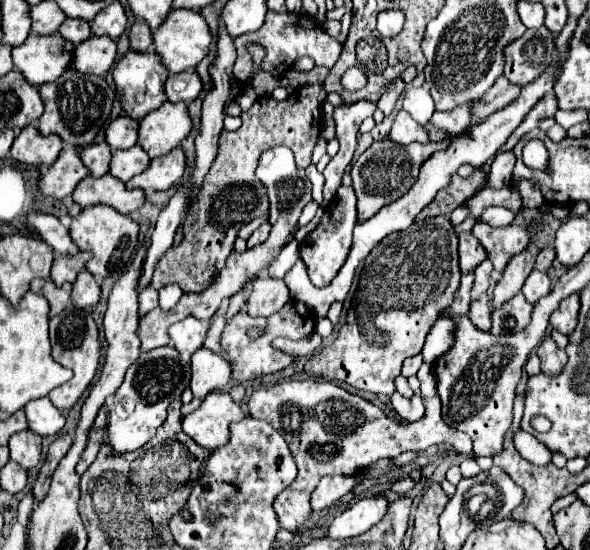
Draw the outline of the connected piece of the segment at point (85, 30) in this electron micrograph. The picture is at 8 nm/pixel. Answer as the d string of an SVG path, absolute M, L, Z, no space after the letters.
M66 18L66 22L62 22L62 26L58 28L60 36L66 38L72 44L78 44L82 40L86 40L90 36L90 24L86 20L78 20L78 18Z

